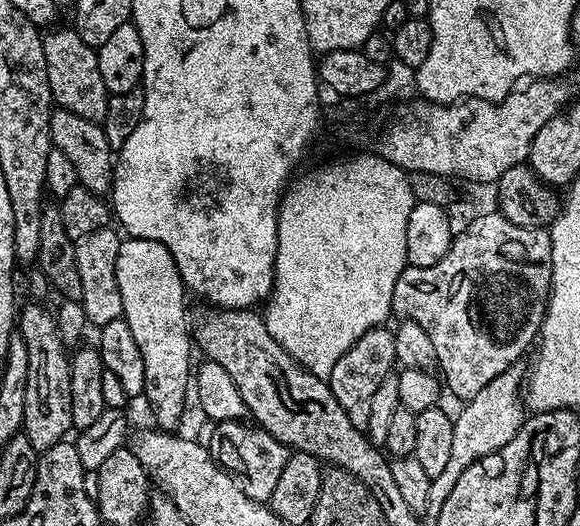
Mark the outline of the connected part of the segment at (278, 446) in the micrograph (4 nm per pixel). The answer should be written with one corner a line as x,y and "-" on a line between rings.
221,420
212,428
215,429
211,432
209,451
214,456
215,463
224,470
238,474
237,479
249,498
260,502
270,501
289,457
287,445
277,442
277,438
273,438
273,434
264,428
243,420

